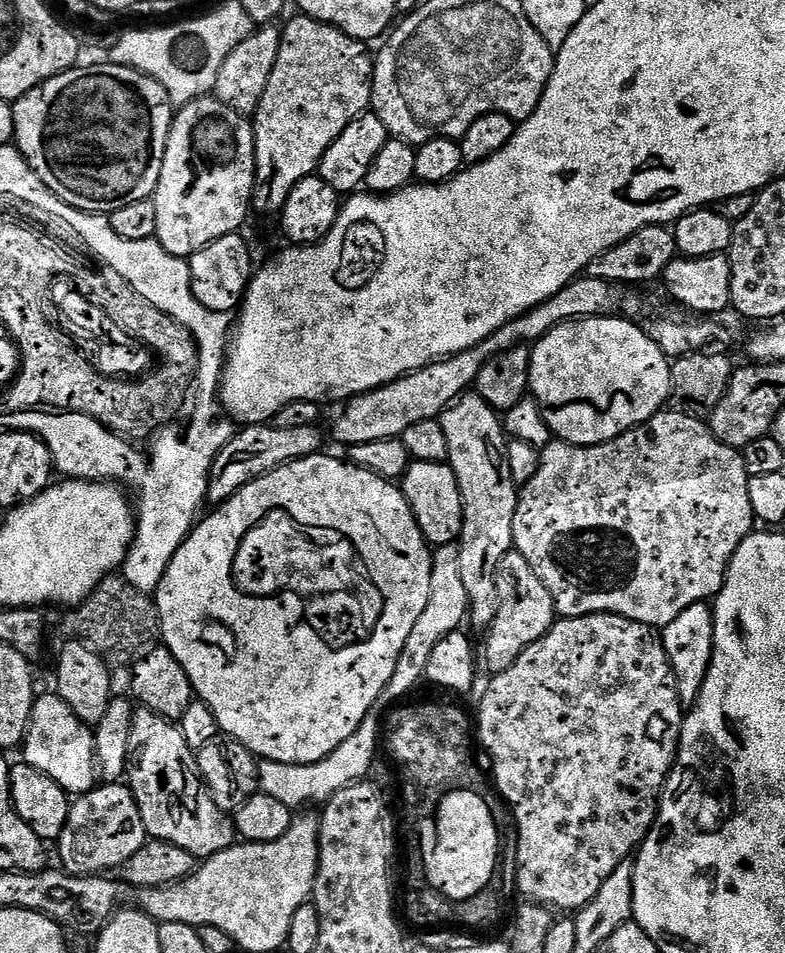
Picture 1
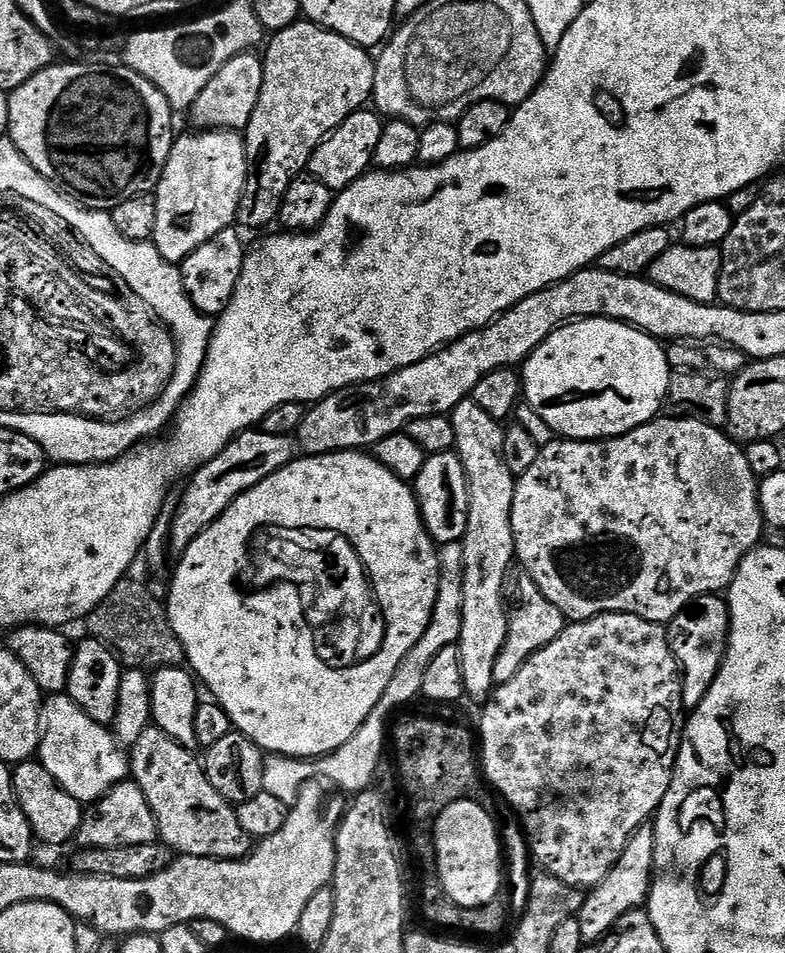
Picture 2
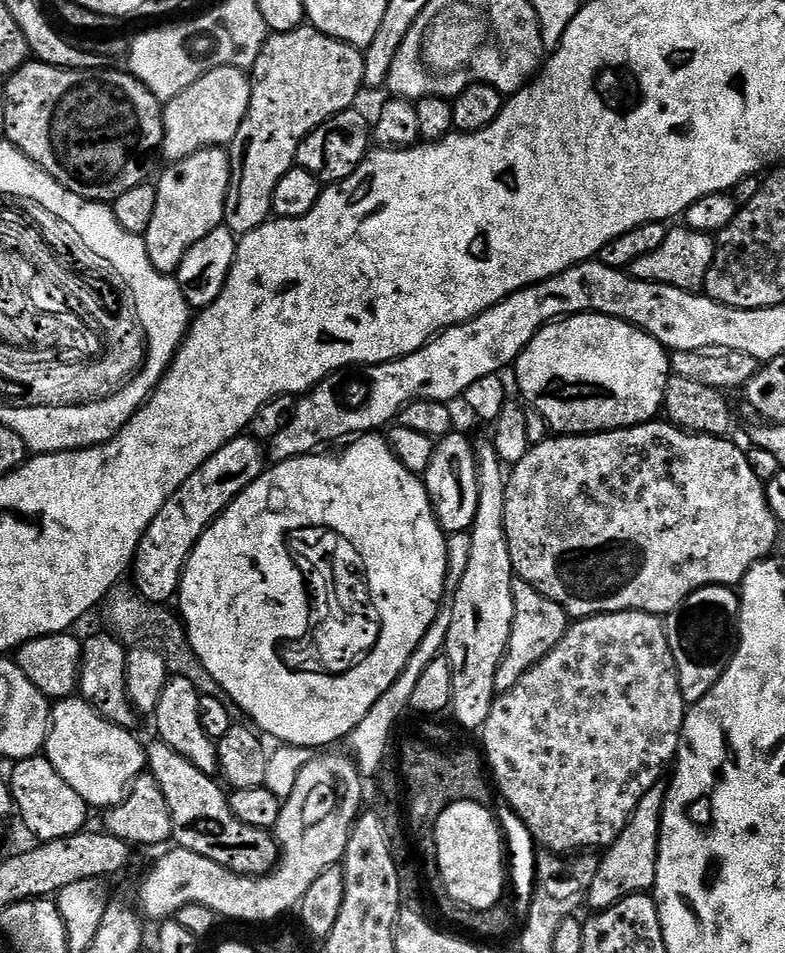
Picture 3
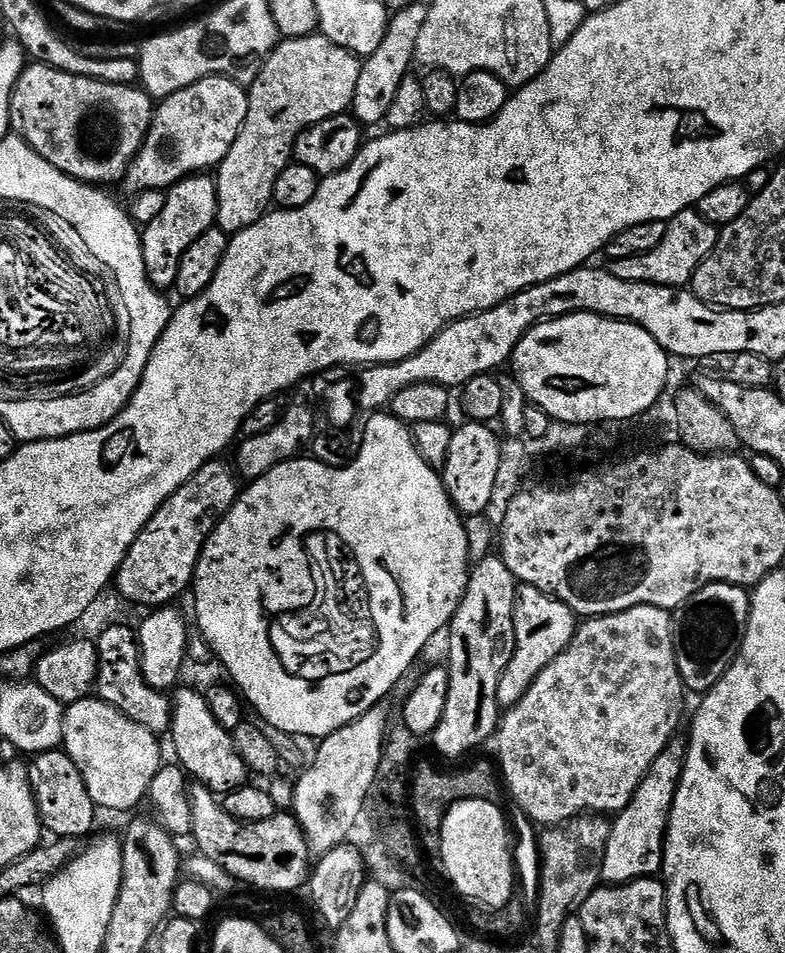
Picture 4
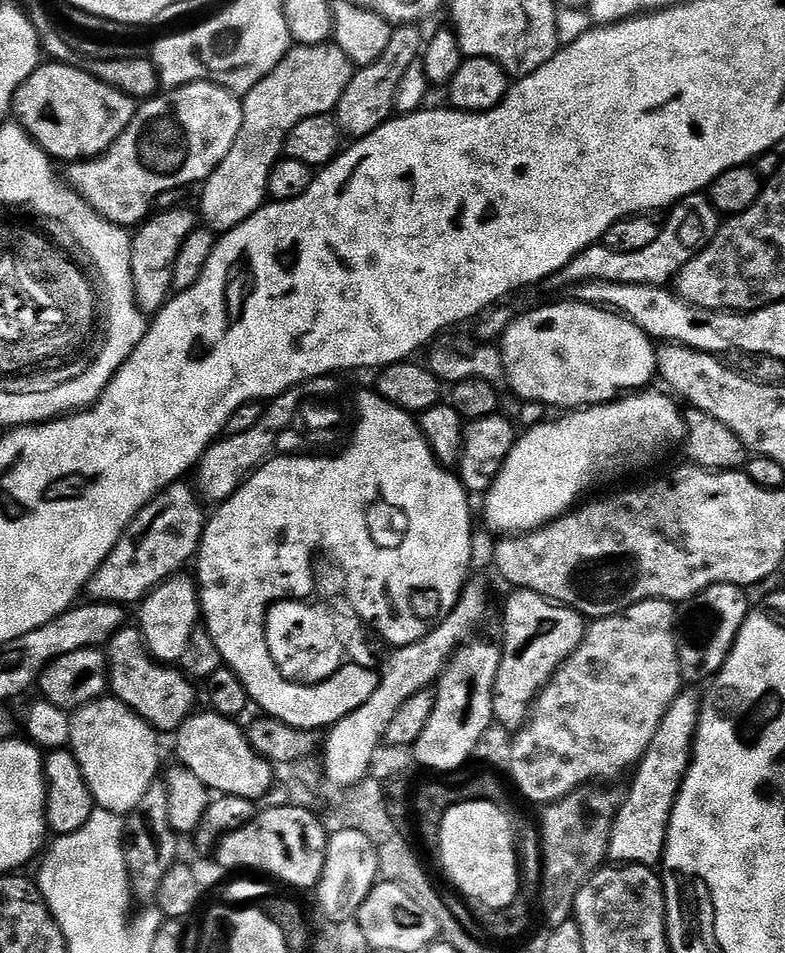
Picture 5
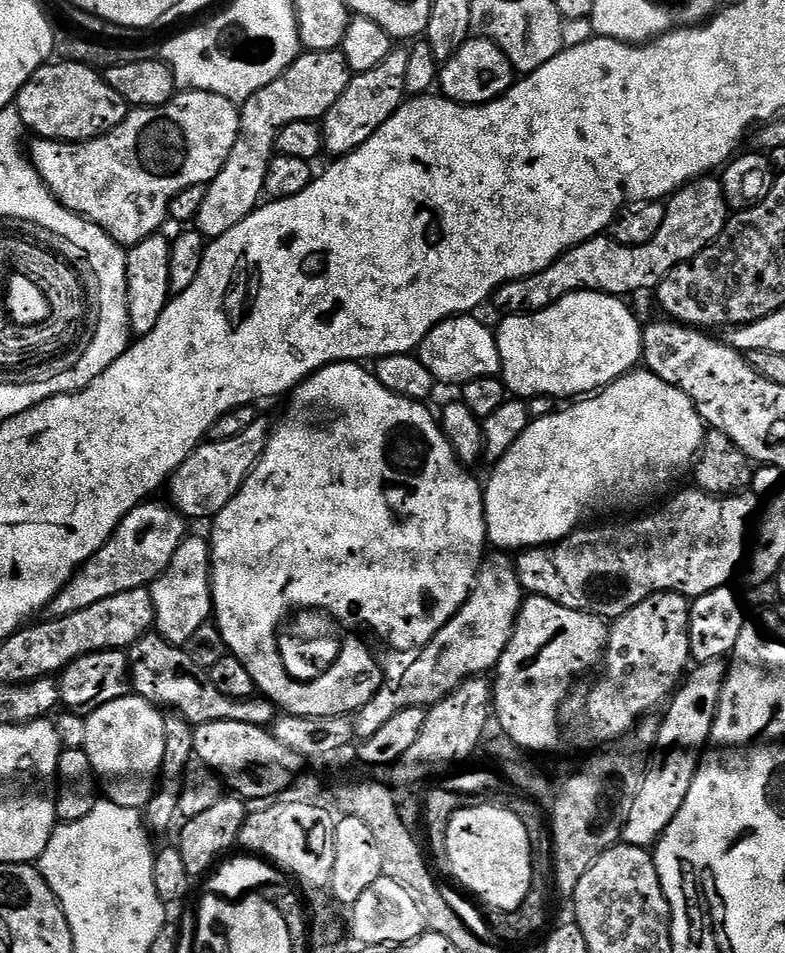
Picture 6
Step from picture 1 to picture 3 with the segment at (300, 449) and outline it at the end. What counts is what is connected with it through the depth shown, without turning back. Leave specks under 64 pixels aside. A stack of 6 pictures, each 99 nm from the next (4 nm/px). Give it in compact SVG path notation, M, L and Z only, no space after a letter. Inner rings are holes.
M251 435L235 436L222 450L215 452L210 459L158 510L154 522L146 529L136 547L136 558L130 569L136 575L134 585L145 600L154 604L167 605L168 599L180 591L180 580L184 577L184 568L188 565L194 546L202 534L225 512L232 502L266 471L266 452L261 441L253 440Z

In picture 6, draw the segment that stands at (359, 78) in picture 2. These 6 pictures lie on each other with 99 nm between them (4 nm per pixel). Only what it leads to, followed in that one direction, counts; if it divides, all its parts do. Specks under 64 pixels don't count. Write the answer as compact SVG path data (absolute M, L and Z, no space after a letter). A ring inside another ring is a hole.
M322 50L321 52L301 51L296 61L288 67L274 82L262 86L249 100L243 101L240 108L240 133L234 142L234 150L230 150L230 158L226 158L226 166L213 178L211 184L207 185L205 198L198 206L198 212L194 219L195 231L209 241L214 241L226 230L234 230L238 222L242 222L251 212L256 211L264 196L264 179L266 170L270 166L273 155L276 152L276 139L278 134L290 122L302 122L303 120L319 121L342 98L346 86L353 78L353 70L346 62L343 51Z

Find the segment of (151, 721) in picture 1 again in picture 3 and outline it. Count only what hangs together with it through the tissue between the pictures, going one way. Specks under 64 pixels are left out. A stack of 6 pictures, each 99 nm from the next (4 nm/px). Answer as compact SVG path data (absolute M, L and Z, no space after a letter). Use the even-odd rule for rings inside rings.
M155 743L147 745L146 768L162 786L162 794L166 794L166 806L170 808L172 819L172 840L179 847L202 854L202 858L210 858L210 862L218 862L239 876L269 875L280 859L275 835L267 828L238 822L228 805L225 789L220 789L213 777L202 774L198 766L186 762L186 758L170 745Z

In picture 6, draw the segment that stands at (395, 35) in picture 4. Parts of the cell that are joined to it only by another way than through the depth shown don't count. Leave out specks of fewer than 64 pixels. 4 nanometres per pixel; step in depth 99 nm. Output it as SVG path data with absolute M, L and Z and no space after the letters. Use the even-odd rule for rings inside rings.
M393 47L392 53L374 70L358 72L346 86L342 98L322 118L324 152L332 158L347 156L356 148L361 148L379 128L399 110L406 99L406 62L408 48Z

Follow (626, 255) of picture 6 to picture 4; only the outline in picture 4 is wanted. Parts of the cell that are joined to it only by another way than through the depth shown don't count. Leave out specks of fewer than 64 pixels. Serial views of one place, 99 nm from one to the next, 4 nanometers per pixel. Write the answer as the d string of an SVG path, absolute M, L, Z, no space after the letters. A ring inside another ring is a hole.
M695 210L680 212L674 219L667 221L666 238L641 256L622 258L611 261L610 270L618 278L626 282L642 282L643 284L661 284L667 288L684 288L691 285L692 276L698 266L714 250L718 235L717 225L706 222Z

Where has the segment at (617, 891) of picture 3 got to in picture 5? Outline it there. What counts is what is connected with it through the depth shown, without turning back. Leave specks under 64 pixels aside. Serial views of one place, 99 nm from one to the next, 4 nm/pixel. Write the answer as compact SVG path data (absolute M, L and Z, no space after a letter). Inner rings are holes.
M692 690L681 691L679 696L666 710L654 742L641 758L634 775L632 785L624 796L624 805L618 810L616 821L610 834L608 860L617 865L646 864L656 866L663 861L664 847L668 844L668 827L680 787L684 785L684 776L692 765L692 754L696 743L696 727L700 724L701 697Z

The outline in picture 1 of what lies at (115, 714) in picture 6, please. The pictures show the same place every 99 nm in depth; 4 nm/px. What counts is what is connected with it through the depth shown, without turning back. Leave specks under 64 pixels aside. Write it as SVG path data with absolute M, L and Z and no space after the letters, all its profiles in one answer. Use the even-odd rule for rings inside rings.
M55 694L37 695L32 701L32 713L28 719L28 733L22 745L23 763L34 766L34 770L42 770L58 786L62 786L69 794L89 792L97 787L98 773L96 770L96 737L89 725L83 724Z

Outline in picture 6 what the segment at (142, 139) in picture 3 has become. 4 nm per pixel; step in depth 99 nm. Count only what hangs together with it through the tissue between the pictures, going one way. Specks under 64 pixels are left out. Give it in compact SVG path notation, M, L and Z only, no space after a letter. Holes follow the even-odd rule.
M49 62L39 68L22 86L22 90L14 101L14 106L20 112L20 117L27 131L32 131L33 137L42 140L92 140L103 136L105 132L124 121L130 111L129 104L109 86L107 79L97 69L88 68L84 64L69 64L67 62Z

